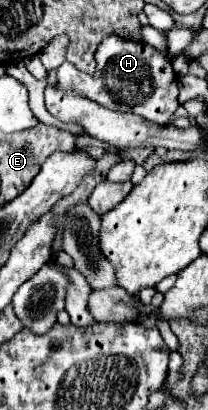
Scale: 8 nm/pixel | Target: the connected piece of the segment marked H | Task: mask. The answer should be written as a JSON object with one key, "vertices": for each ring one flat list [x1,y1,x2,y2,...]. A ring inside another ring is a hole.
{"vertices":[[108,36,98,46,96,62,96,74,92,76,76,70,70,62,64,62,56,70,58,80,54,86,62,88,64,92,78,92,80,96,86,96,88,100,110,110,144,116,158,126,170,124,170,118,178,108,178,76,164,52,146,42,132,42,122,40,120,36]]}

